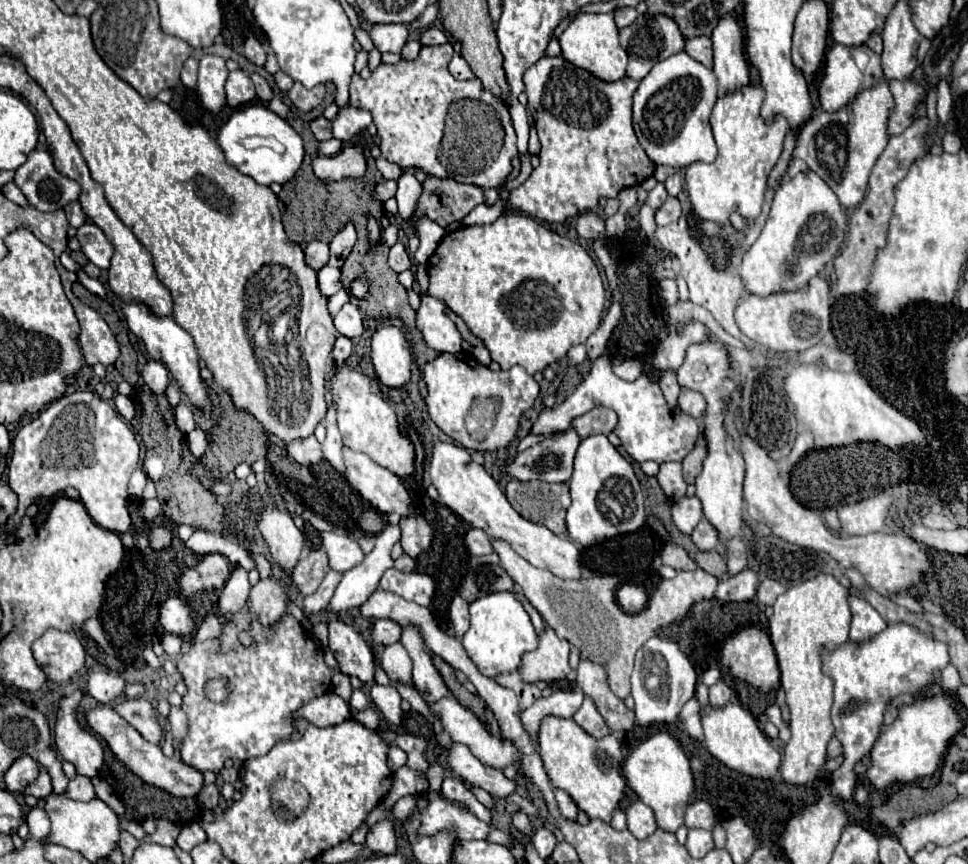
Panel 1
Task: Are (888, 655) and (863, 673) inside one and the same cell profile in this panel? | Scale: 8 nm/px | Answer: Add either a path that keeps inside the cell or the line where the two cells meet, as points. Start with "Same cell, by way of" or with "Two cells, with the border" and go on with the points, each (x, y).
Same cell, by way of (888, 662)

